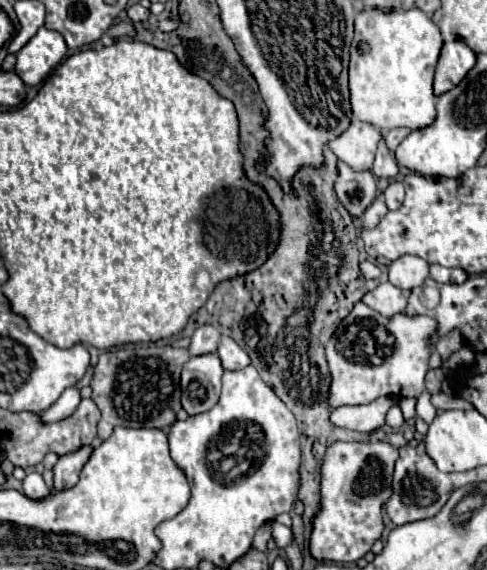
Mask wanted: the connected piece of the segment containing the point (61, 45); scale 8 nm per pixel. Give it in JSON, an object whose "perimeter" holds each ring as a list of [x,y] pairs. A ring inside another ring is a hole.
{"perimeter":[[[40,28],[30,42],[16,54],[16,74],[28,86],[40,84],[66,56],[68,46],[60,32]]]}

